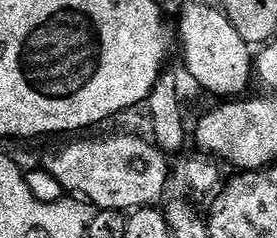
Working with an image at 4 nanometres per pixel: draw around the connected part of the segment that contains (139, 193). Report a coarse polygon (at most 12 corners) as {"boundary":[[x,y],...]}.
{"boundary":[[90,136],[40,161],[98,211],[157,206],[167,154],[149,140]]}

